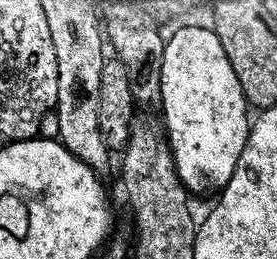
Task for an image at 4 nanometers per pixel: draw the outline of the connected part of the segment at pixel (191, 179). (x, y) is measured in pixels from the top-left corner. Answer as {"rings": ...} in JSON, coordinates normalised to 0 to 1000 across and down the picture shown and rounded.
{"rings":[[[671,97],[603,139],[567,239],[563,359],[585,371],[606,571],[643,687],[690,749],[798,734],[838,691],[910,479],[906,456],[888,456],[888,371],[809,212],[809,181],[794,181],[769,108],[733,97]]]}

